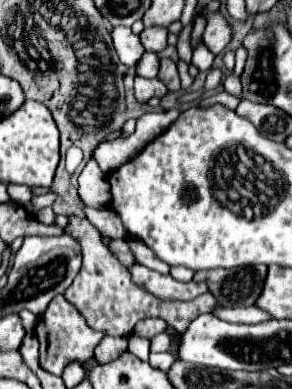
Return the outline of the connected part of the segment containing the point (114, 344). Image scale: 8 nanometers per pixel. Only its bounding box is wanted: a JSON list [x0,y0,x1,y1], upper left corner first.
[94,335,128,363]

